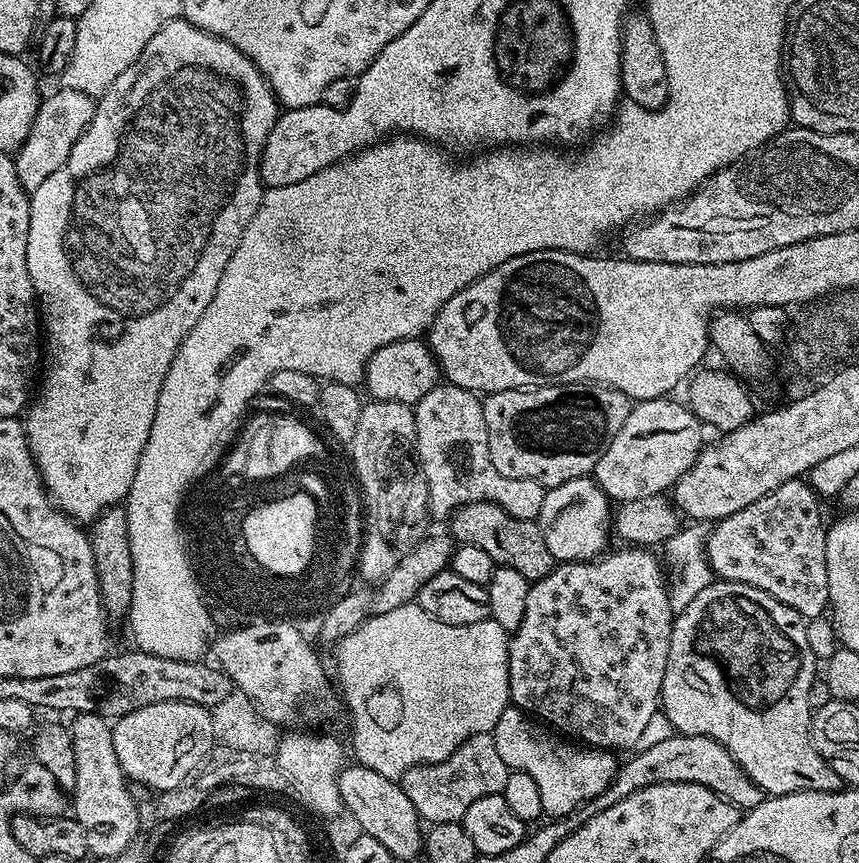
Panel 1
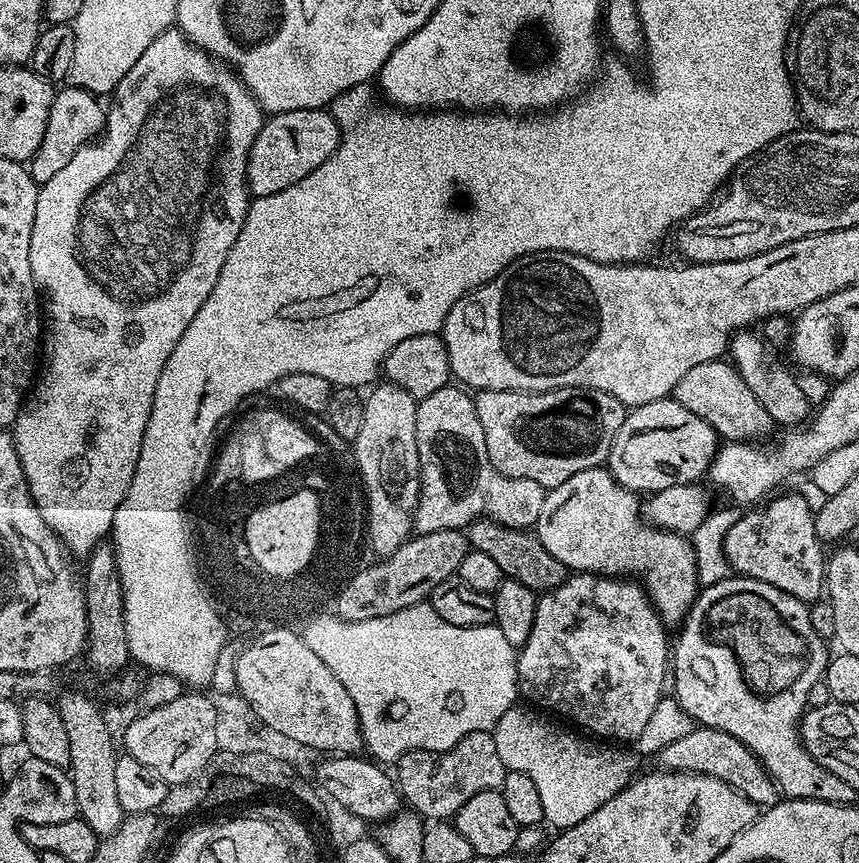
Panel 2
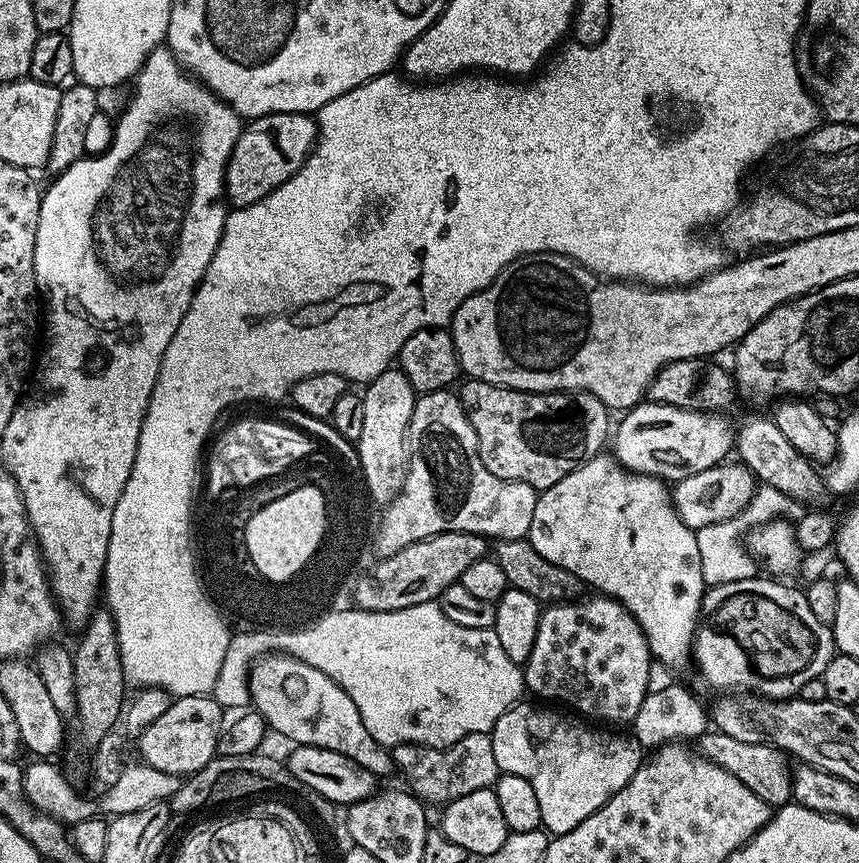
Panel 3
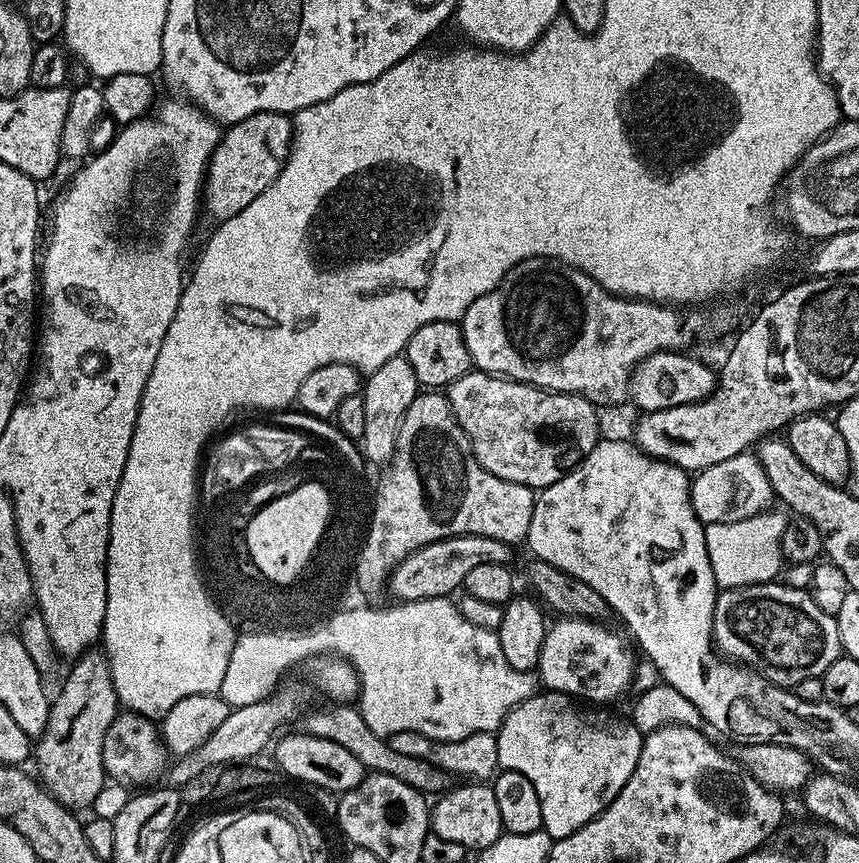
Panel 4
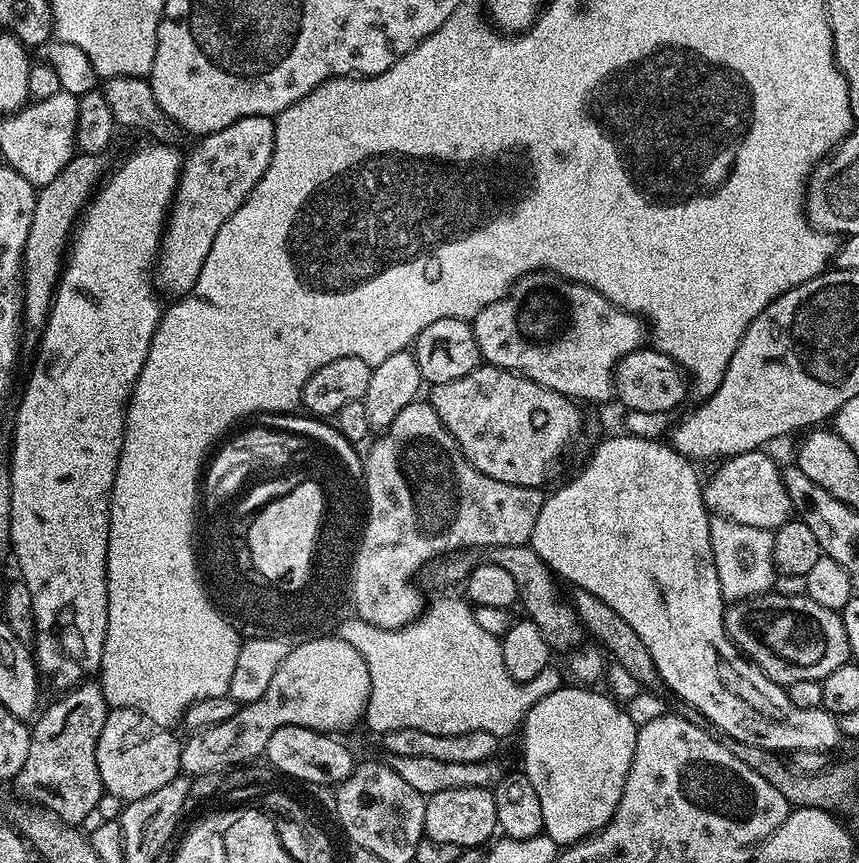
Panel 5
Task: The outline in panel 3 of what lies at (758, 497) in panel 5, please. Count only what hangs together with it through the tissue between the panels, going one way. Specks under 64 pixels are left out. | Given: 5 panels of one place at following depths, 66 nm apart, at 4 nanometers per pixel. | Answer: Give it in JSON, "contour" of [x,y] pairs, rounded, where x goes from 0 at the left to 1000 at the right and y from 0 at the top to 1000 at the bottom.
{"contour":[[[844,535],[834,539],[827,545],[801,550],[786,560],[782,568],[783,587],[795,607],[803,610],[806,615],[857,599],[878,575],[882,559],[875,546],[865,537],[852,537]]]}

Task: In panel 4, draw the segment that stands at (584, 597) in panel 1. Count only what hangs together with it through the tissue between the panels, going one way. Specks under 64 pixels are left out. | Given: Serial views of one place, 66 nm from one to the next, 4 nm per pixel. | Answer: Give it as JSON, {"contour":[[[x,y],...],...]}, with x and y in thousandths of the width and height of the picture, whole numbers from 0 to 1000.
{"contour":[[[672,714],[647,716],[637,724],[631,758],[623,772],[623,778],[629,779],[627,791],[630,788],[639,802],[653,802],[689,818],[708,818],[735,795],[740,779],[737,747],[728,742],[698,718],[679,718]]]}

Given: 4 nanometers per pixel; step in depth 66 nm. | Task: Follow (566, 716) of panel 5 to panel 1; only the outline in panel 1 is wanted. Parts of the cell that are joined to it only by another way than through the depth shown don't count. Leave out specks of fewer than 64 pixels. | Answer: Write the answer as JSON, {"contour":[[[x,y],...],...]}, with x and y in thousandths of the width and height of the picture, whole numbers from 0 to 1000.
{"contour":[[[594,818],[584,832],[580,832],[572,849],[580,864],[580,874],[584,874],[584,883],[589,883],[591,891],[611,895],[622,902],[631,924],[634,947],[662,946],[669,936],[701,920],[701,915],[705,915],[705,911],[717,900],[719,879],[716,870],[648,855],[632,838],[600,818]]]}

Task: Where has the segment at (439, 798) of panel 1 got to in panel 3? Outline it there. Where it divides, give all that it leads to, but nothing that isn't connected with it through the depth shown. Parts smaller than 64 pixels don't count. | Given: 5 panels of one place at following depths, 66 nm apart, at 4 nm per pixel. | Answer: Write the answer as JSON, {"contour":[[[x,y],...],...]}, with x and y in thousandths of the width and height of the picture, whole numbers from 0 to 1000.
{"contour":[[[567,848],[542,851],[524,867],[497,867],[490,862],[466,862],[455,868],[456,883],[462,891],[470,893],[470,899],[481,908],[481,914],[494,918],[512,918],[522,913],[522,927],[538,920],[552,920],[552,915],[573,913],[577,903],[584,898],[580,883],[575,879],[575,860]]]}

